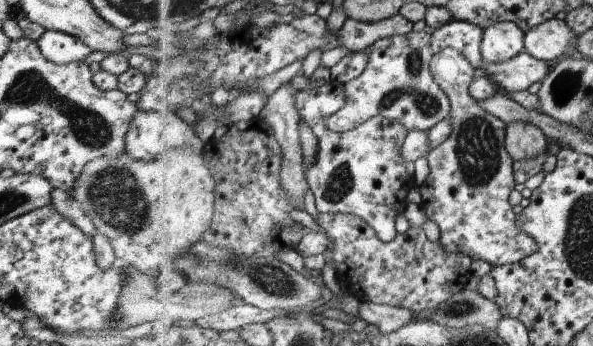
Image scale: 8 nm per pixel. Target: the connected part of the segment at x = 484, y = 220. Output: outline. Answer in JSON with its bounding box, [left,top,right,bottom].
[419,48,538,267]

